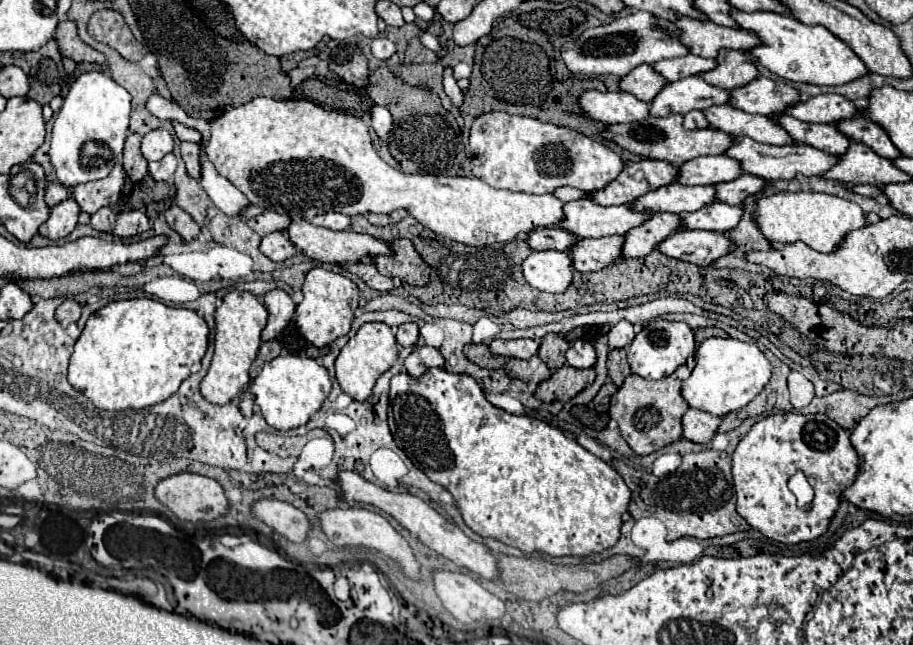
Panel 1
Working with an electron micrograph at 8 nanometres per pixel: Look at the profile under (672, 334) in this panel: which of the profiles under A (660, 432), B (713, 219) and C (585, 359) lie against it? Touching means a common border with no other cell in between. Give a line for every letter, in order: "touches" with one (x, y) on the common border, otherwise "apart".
A: touches (659, 378)
B: apart
C: apart

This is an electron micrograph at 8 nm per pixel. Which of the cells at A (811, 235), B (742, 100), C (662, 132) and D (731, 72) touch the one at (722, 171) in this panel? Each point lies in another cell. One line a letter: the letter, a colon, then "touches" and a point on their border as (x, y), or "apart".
A: apart
B: apart
C: touches (701, 156)
D: apart

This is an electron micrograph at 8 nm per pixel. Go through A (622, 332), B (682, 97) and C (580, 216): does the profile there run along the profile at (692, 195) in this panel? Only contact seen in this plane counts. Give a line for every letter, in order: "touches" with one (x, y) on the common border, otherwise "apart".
A: apart
B: apart
C: touches (641, 210)

